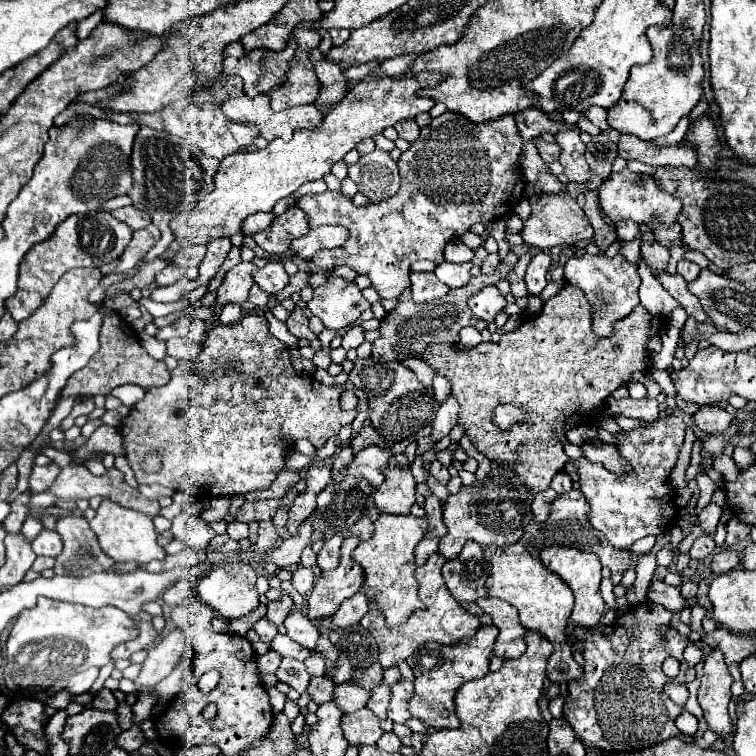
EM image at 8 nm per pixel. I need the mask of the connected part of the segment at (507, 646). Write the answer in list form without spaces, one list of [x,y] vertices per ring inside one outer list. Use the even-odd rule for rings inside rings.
[[[477,598],[475,604],[493,618],[493,624],[499,628],[499,636],[495,642],[495,656],[501,658],[519,658],[525,652],[525,628],[521,626],[519,618],[517,618],[517,610],[507,604],[505,600],[497,600],[497,598]]]

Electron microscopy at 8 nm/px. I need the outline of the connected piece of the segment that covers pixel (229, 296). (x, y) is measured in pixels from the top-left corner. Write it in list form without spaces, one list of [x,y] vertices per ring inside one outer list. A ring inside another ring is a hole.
[[[239,262],[237,266],[233,266],[221,286],[217,288],[217,302],[219,304],[229,304],[229,302],[245,302],[249,288],[253,286],[253,272],[257,270],[257,266],[253,262]]]

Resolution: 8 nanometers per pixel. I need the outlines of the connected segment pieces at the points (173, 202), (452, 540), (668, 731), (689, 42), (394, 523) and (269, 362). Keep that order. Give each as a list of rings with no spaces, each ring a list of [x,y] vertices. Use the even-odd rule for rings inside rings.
[[[141,126],[139,134],[135,138],[135,146],[133,146],[131,166],[133,166],[135,184],[133,184],[133,190],[129,192],[129,196],[133,198],[133,206],[149,212],[163,236],[135,268],[125,274],[110,274],[103,277],[101,284],[87,296],[87,300],[91,303],[103,302],[109,287],[132,276],[138,271],[141,264],[159,258],[169,248],[169,244],[175,240],[175,232],[171,230],[171,220],[189,208],[197,208],[199,200],[203,200],[213,190],[213,176],[219,168],[219,160],[205,156],[195,146],[189,146],[183,138]]]
[[[491,462],[491,472],[483,480],[477,480],[471,486],[461,486],[461,490],[451,494],[443,504],[443,522],[447,526],[447,534],[439,540],[439,552],[453,560],[463,550],[467,540],[497,546],[509,546],[517,542],[533,520],[531,500],[533,492],[523,484],[519,474],[505,464]]]
[[[643,602],[617,616],[611,626],[611,632],[575,626],[577,638],[585,644],[585,674],[581,680],[569,682],[569,694],[565,698],[563,716],[565,720],[569,720],[577,738],[587,748],[629,752],[659,744],[673,736],[685,742],[693,742],[701,738],[708,729],[701,706],[695,700],[697,684],[689,686],[689,700],[683,706],[675,704],[663,690],[669,682],[685,682],[687,666],[687,662],[683,660],[683,650],[689,640],[681,638],[675,628],[669,630],[665,640],[659,636],[659,626],[669,624],[671,616],[673,614],[663,606],[657,606],[655,602]],[[669,654],[681,662],[681,672],[677,678],[667,678],[661,672],[661,660],[665,660]],[[683,710],[695,714],[699,720],[698,731],[692,736],[679,732],[679,728],[675,726],[675,718]]]
[[[651,26],[647,38],[653,46],[653,62],[645,66],[633,66],[625,84],[621,102],[609,108],[609,125],[621,134],[633,134],[637,138],[659,138],[669,134],[681,116],[689,114],[699,102],[703,88],[703,62],[699,54],[699,42],[693,32],[683,26]]]
[[[381,514],[375,520],[373,538],[361,542],[353,558],[363,566],[365,584],[363,592],[367,598],[375,598],[379,606],[383,606],[383,614],[387,626],[397,626],[409,618],[409,614],[417,608],[423,608],[423,602],[417,596],[417,580],[415,580],[415,546],[423,540],[425,532],[429,530],[427,518],[415,518],[413,514],[395,516],[395,514]]]
[[[249,314],[235,324],[211,328],[199,356],[195,360],[179,362],[171,374],[171,382],[147,390],[145,398],[131,408],[131,414],[121,424],[121,436],[125,456],[129,458],[139,484],[163,484],[171,490],[191,494],[197,500],[245,494],[246,502],[254,502],[282,498],[287,486],[300,480],[299,470],[283,468],[285,456],[297,440],[305,438],[315,448],[323,448],[327,438],[339,434],[345,424],[351,424],[365,406],[367,396],[351,382],[345,382],[343,386],[325,386],[311,374],[297,372],[291,364],[289,348],[269,332],[267,318],[263,314]],[[345,390],[351,390],[359,398],[359,404],[353,410],[341,408],[339,398]],[[153,452],[161,454],[161,470],[147,474],[141,464],[145,456]]]

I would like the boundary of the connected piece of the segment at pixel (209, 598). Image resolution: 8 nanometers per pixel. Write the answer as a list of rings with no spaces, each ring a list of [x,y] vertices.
[[[253,558],[231,562],[227,566],[207,570],[205,576],[201,576],[201,580],[197,582],[197,596],[201,598],[201,602],[205,602],[209,608],[221,614],[225,620],[233,620],[249,614],[259,606],[255,580],[257,580],[257,562]]]

